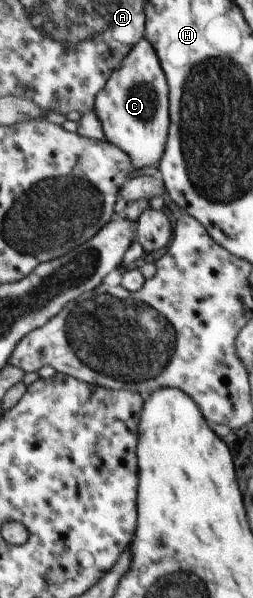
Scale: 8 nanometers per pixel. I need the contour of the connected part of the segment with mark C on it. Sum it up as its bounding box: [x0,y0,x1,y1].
[94,37,170,170]

